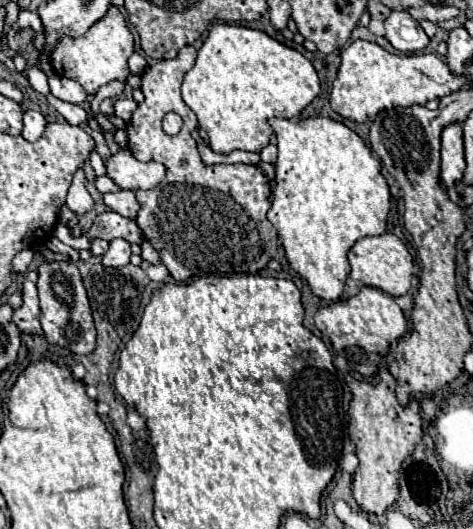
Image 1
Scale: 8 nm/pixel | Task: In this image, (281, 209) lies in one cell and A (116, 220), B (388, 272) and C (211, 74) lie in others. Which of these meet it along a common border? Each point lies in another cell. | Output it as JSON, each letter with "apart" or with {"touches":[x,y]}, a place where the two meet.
{"A":"apart","B":{"touches":[355,242]},"C":{"touches":[279,117]}}

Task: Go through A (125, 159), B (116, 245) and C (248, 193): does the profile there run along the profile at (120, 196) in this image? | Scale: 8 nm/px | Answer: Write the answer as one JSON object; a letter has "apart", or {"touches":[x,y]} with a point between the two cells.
{"A":{"touches":[127,189]},"B":"apart","C":{"touches":[138,203]}}

